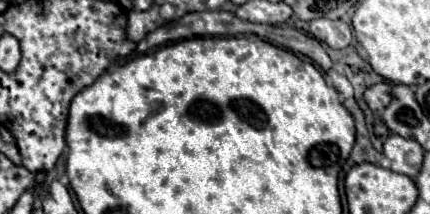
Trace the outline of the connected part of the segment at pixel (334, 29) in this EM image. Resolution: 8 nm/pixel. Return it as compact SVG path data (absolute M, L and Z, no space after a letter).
M315 19L315 21L311 21L309 33L333 49L343 49L353 43L353 31L345 21Z

